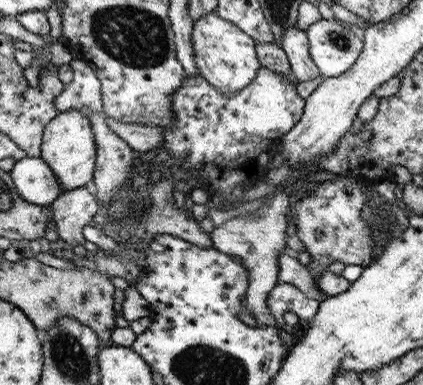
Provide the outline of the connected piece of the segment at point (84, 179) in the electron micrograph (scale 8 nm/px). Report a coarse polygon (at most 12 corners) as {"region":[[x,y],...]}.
{"region":[[79,110],[44,130],[40,159],[62,193],[93,180],[96,136]]}

